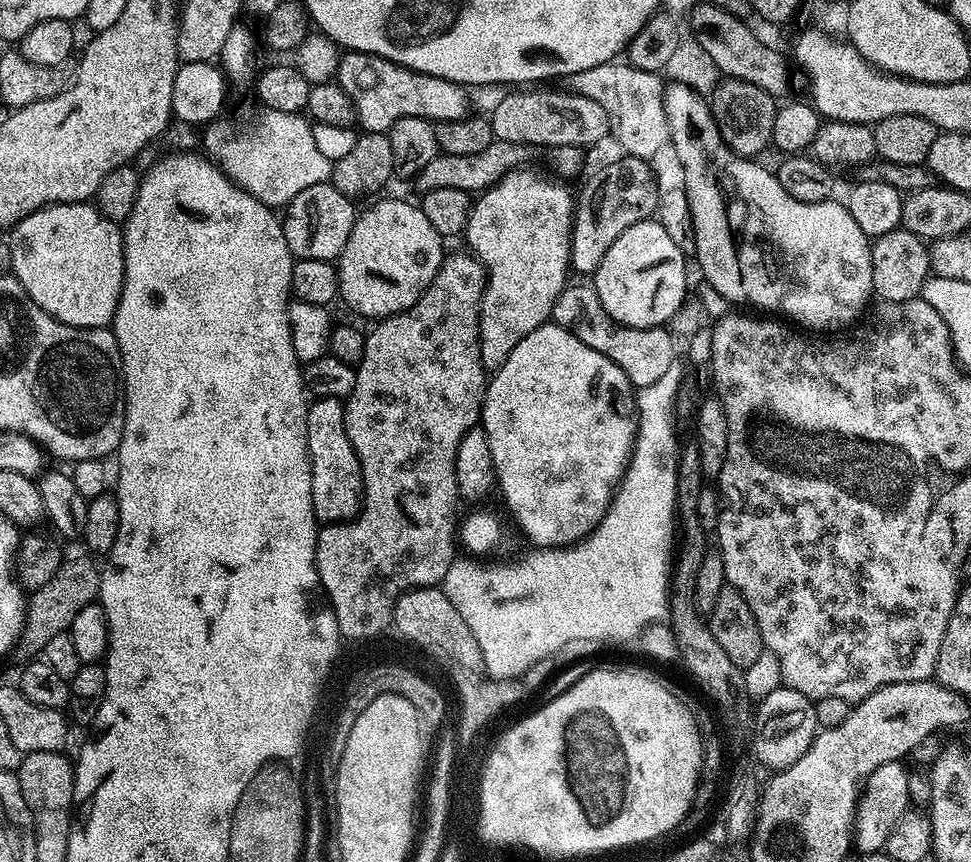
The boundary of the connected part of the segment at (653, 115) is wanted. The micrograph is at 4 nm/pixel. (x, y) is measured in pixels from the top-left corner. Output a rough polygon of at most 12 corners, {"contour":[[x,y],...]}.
{"contour":[[613,62],[574,74],[571,91],[606,110],[627,155],[670,144],[661,73]]}

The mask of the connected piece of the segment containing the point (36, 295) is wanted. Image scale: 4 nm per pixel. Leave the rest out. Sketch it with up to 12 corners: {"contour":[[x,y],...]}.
{"contour":[[88,202],[12,225],[11,275],[46,314],[111,325],[117,221]]}

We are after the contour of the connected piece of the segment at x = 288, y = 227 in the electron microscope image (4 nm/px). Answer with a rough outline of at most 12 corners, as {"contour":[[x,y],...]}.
{"contour":[[330,182],[282,212],[296,260],[339,260],[358,208]]}

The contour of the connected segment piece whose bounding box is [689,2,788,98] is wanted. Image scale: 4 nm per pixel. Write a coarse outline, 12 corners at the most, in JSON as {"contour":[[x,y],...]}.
{"contour":[[700,2],[694,39],[725,77],[777,98],[788,88],[784,56],[738,17]]}

